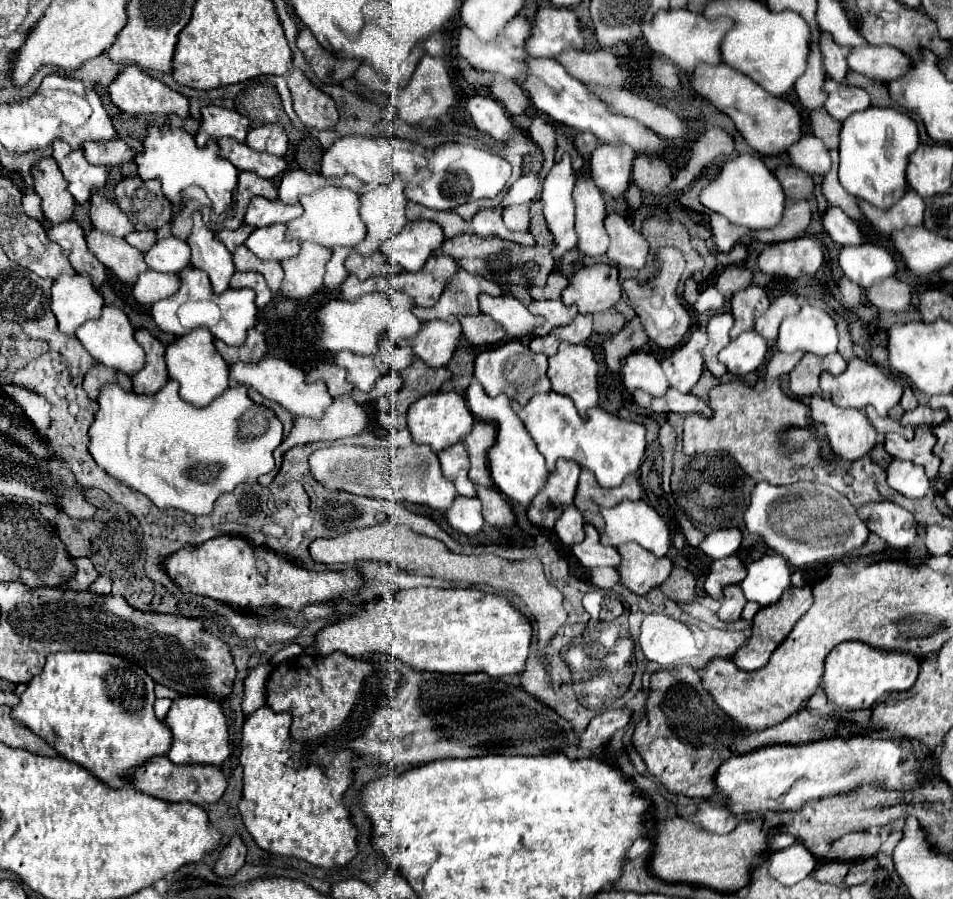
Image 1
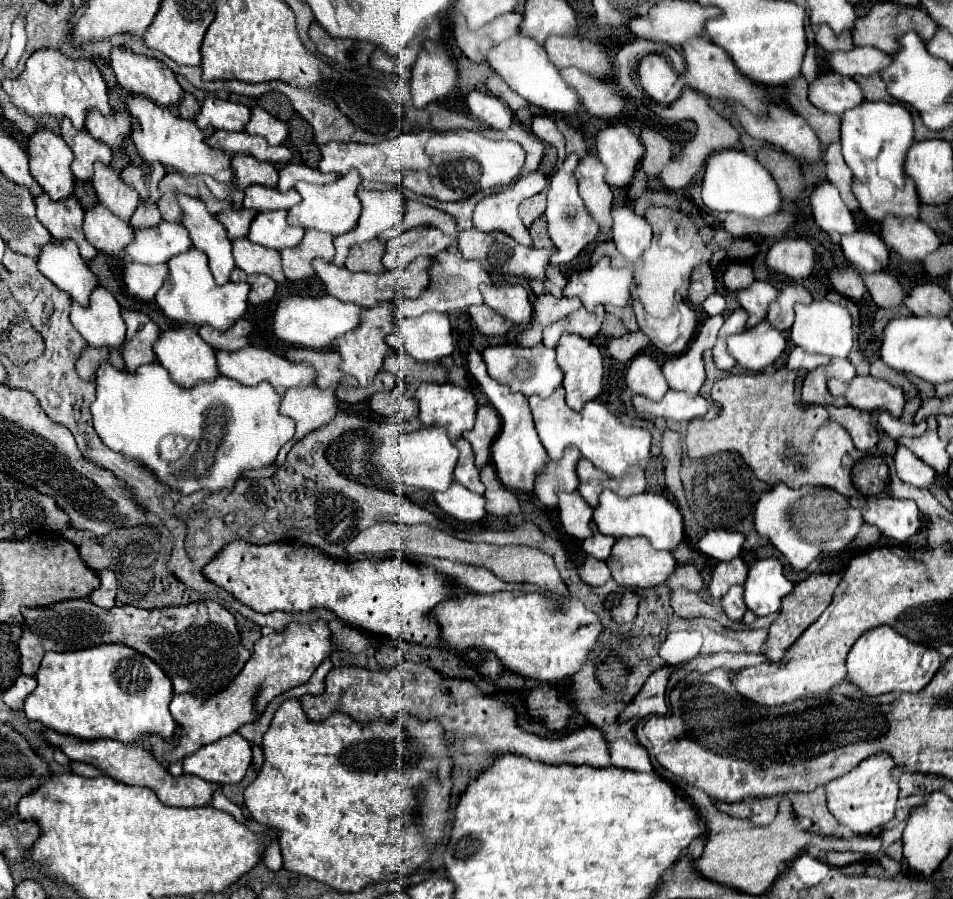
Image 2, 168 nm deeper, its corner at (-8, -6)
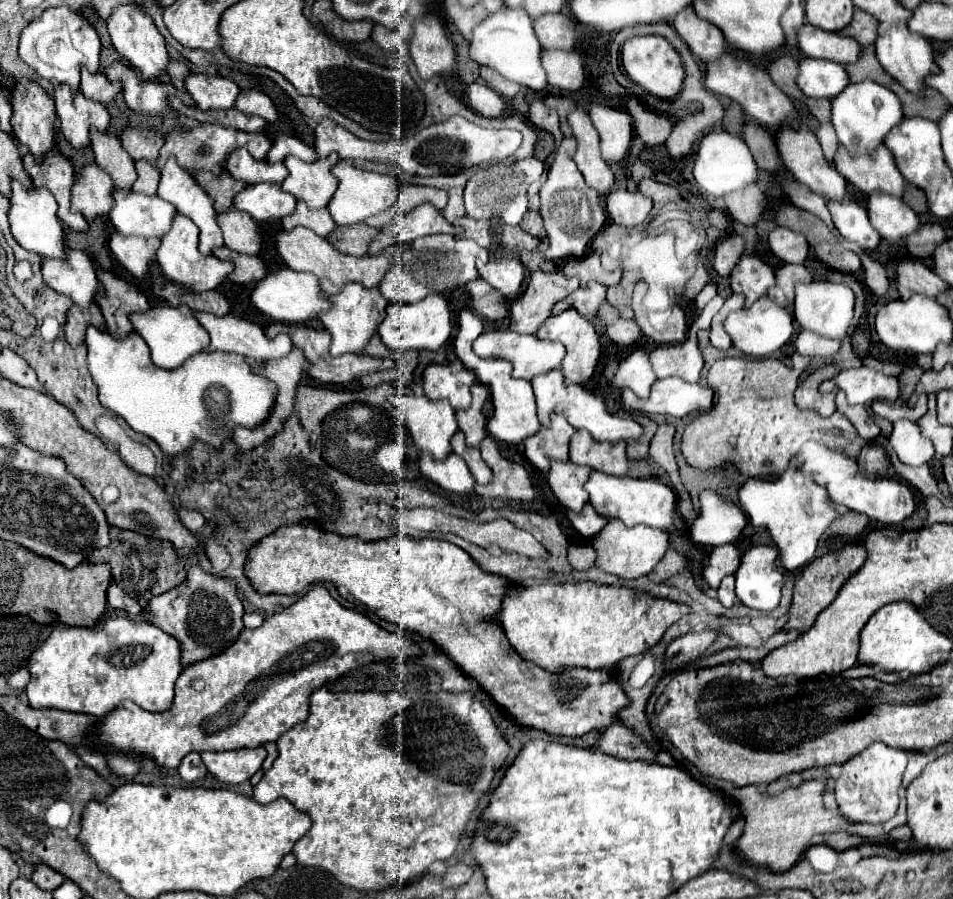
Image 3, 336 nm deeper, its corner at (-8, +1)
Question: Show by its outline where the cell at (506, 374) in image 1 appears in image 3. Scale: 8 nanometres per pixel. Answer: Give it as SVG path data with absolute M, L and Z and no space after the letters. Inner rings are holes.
M487 331L477 337L473 343L473 351L479 357L501 357L505 361L513 363L513 377L533 381L533 377L541 373L549 373L553 369L559 369L561 361L565 359L565 347L559 341L539 339L535 335L521 335L513 331Z

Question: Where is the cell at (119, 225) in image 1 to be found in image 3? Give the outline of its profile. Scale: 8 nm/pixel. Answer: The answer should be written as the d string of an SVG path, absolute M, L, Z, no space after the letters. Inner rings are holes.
M93 129L91 149L95 153L95 165L111 175L115 187L131 191L133 183L137 181L135 163L121 147L121 141L109 133L99 133Z

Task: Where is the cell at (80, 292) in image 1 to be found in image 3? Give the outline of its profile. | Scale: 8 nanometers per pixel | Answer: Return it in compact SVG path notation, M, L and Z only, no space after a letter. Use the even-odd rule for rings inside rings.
M13 181L13 195L9 201L9 223L11 223L11 233L15 237L15 241L27 249L33 251L41 257L53 257L53 259L61 259L65 257L65 247L67 247L67 239L65 239L65 229L61 225L61 221L57 219L57 203L55 199L47 193L47 189L29 189L25 191L17 181Z

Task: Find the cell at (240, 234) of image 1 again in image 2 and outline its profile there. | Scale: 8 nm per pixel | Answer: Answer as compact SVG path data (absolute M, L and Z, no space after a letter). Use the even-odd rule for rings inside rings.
M231 208L231 210L223 210L217 214L217 220L227 228L227 234L231 240L235 238L241 238L241 236L247 236L249 232L249 224L253 220L253 210L247 210L247 208Z

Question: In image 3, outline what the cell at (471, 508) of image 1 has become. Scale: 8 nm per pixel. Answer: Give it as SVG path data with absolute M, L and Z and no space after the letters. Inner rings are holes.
M451 453L445 461L433 461L429 455L421 455L419 467L427 479L431 479L445 491L463 495L471 495L475 491L477 483L473 473L465 465L465 461L455 453Z

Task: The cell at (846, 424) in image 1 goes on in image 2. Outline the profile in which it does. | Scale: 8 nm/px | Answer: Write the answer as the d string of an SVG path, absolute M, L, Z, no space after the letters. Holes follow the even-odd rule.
M829 406L827 410L829 410L831 420L839 422L851 434L857 450L869 452L871 448L875 448L875 444L879 442L879 434L877 434L875 426L871 424L869 412L859 412L853 406L843 406L843 408Z

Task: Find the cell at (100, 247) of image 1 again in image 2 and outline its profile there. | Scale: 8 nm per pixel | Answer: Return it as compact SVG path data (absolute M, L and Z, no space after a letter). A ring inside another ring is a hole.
M101 202L85 210L81 230L97 250L113 256L123 256L123 248L133 240L131 224L109 212Z

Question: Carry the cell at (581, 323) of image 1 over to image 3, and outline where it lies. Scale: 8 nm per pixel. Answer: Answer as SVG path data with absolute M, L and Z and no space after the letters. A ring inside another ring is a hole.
M589 283L587 287L573 291L567 299L557 303L553 307L553 315L559 315L565 309L577 309L577 313L591 319L597 315L597 309L603 301L605 301L605 287L599 283Z

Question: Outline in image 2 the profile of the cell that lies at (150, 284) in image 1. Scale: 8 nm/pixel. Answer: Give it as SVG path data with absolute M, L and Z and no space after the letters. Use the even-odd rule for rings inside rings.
M129 262L123 268L123 280L129 290L139 300L153 300L161 284L165 284L165 276L169 274L165 264L137 264Z

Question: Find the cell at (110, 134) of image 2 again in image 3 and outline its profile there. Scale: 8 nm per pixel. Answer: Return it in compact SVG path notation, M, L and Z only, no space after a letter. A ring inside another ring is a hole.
M81 71L81 93L87 99L93 99L93 101L97 101L97 103L107 107L109 103L115 101L119 91L121 91L121 87L109 83L103 73L91 75L89 71Z

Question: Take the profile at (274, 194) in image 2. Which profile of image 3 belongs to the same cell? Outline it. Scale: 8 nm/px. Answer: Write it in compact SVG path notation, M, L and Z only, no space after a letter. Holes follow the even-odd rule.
M237 149L231 153L227 169L233 179L243 181L245 185L257 185L257 183L281 185L281 181L285 181L285 177L289 175L283 163L273 165L269 161L257 161L245 149Z

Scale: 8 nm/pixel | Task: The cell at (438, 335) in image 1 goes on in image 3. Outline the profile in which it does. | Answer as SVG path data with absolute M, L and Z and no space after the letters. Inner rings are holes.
M429 295L419 303L389 303L387 317L377 327L377 333L387 347L397 349L397 351L403 351L403 349L437 351L451 337L451 329L453 329L451 315L449 315L443 295Z

